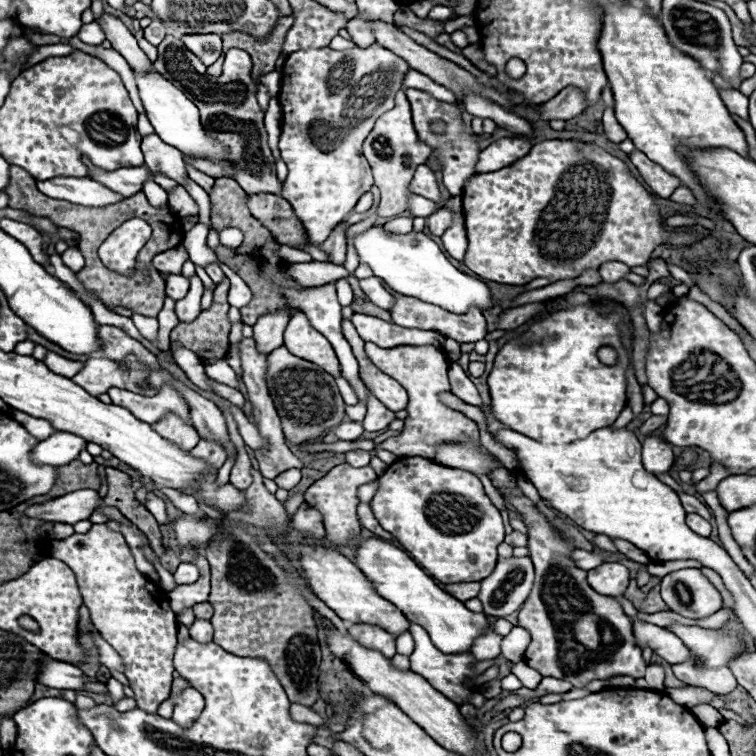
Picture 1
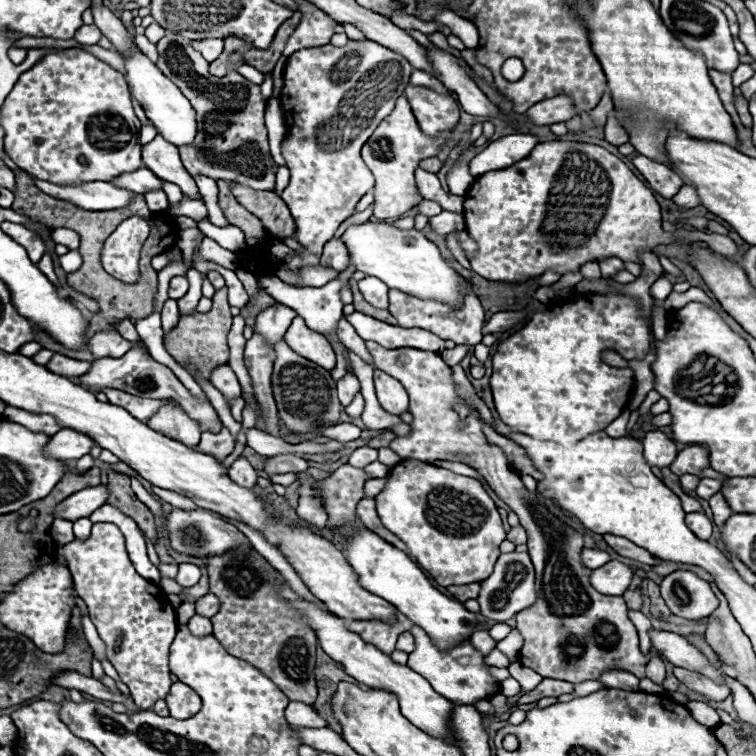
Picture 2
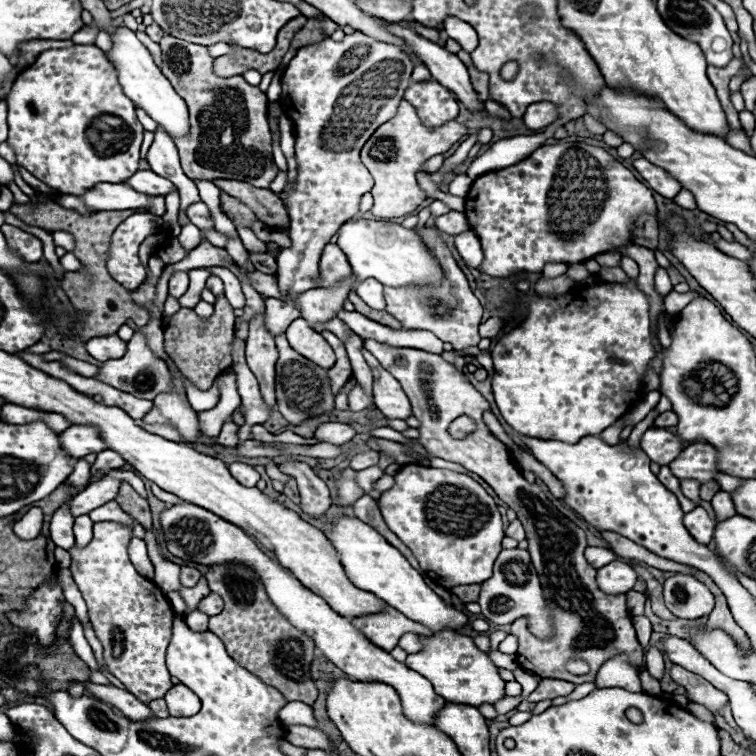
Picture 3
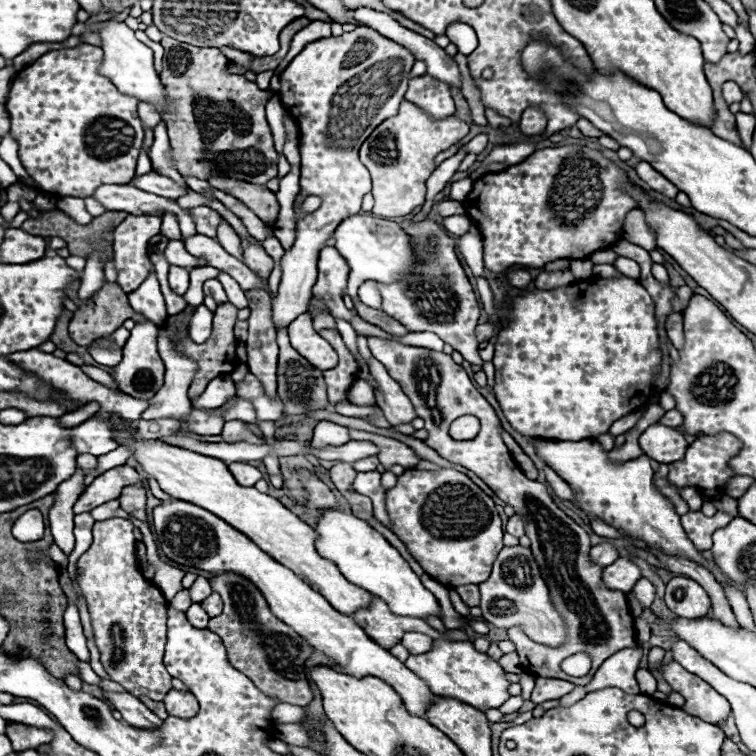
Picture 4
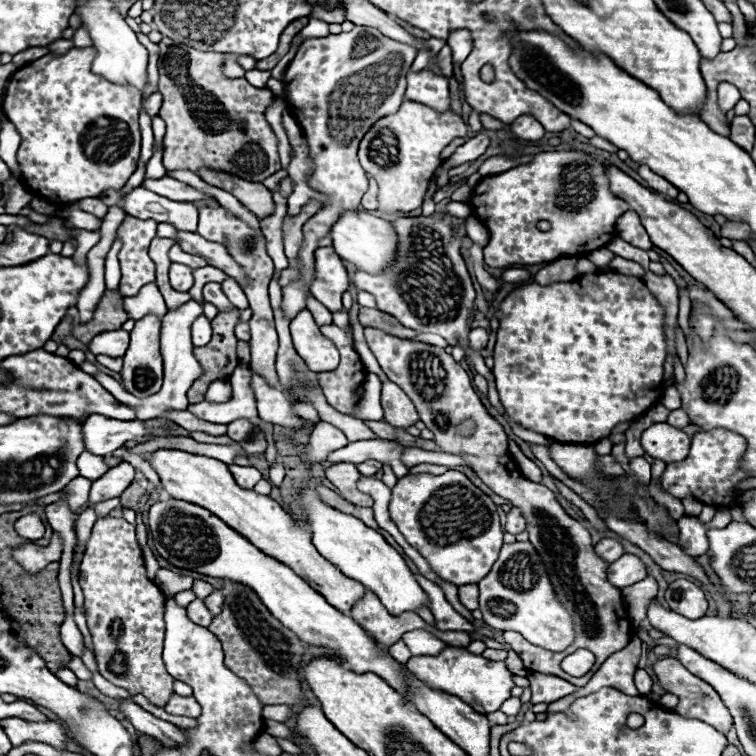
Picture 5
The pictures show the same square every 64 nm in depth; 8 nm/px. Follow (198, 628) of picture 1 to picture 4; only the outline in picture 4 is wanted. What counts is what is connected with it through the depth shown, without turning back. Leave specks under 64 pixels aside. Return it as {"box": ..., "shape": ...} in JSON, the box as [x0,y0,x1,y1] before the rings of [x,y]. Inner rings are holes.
{"box":[186,602,210,628],"shape":[[[194,602],[194,604],[186,610],[186,616],[188,616],[188,620],[190,620],[196,628],[206,628],[206,626],[208,626],[208,620],[210,620],[210,616],[208,616],[206,610],[200,606],[200,602]]]}

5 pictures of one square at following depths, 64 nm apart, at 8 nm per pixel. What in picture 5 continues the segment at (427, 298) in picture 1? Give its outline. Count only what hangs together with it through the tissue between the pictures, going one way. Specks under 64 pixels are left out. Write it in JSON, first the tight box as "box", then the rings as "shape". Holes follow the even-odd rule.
{"box":[330,210,398,274],"shape":[[[350,210],[342,212],[330,230],[330,238],[334,240],[334,248],[336,248],[336,254],[340,254],[340,258],[354,262],[354,266],[360,266],[360,270],[370,274],[378,274],[396,256],[398,240],[390,222],[376,218],[368,212],[350,212]]]}

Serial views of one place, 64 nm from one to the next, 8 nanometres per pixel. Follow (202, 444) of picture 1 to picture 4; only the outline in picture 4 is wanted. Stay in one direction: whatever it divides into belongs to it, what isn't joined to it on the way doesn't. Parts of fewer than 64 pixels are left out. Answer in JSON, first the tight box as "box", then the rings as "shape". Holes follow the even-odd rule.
{"box":[222,420,264,444],"shape":[[[234,420],[232,424],[226,424],[224,426],[224,432],[222,432],[222,438],[226,442],[248,442],[248,444],[264,444],[264,440],[256,434],[252,434],[250,426],[246,422],[240,422],[240,420]]]}

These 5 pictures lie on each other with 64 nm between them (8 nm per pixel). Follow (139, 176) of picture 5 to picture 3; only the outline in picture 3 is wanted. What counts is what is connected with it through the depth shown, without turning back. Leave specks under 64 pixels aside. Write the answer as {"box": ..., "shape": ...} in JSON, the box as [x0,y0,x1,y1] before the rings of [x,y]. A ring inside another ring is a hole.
{"box":[138,131,154,170],"shape":[[[150,131],[144,132],[143,141],[142,141],[141,148],[140,148],[140,155],[141,155],[140,164],[143,165],[143,167],[139,167],[138,170],[148,170],[149,169],[147,167],[145,158],[146,158],[146,153],[150,145],[153,142],[153,139],[154,139],[154,132],[150,132]]]}

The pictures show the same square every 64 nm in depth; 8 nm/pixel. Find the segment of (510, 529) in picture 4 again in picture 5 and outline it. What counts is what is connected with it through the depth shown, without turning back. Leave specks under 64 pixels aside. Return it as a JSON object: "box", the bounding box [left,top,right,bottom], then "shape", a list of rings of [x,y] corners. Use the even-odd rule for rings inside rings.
{"box":[504,506,526,534],"shape":[[[516,506],[510,508],[510,512],[506,514],[506,526],[504,528],[510,534],[520,534],[526,528],[526,522],[524,522],[524,516],[522,516],[520,508],[516,508]]]}

